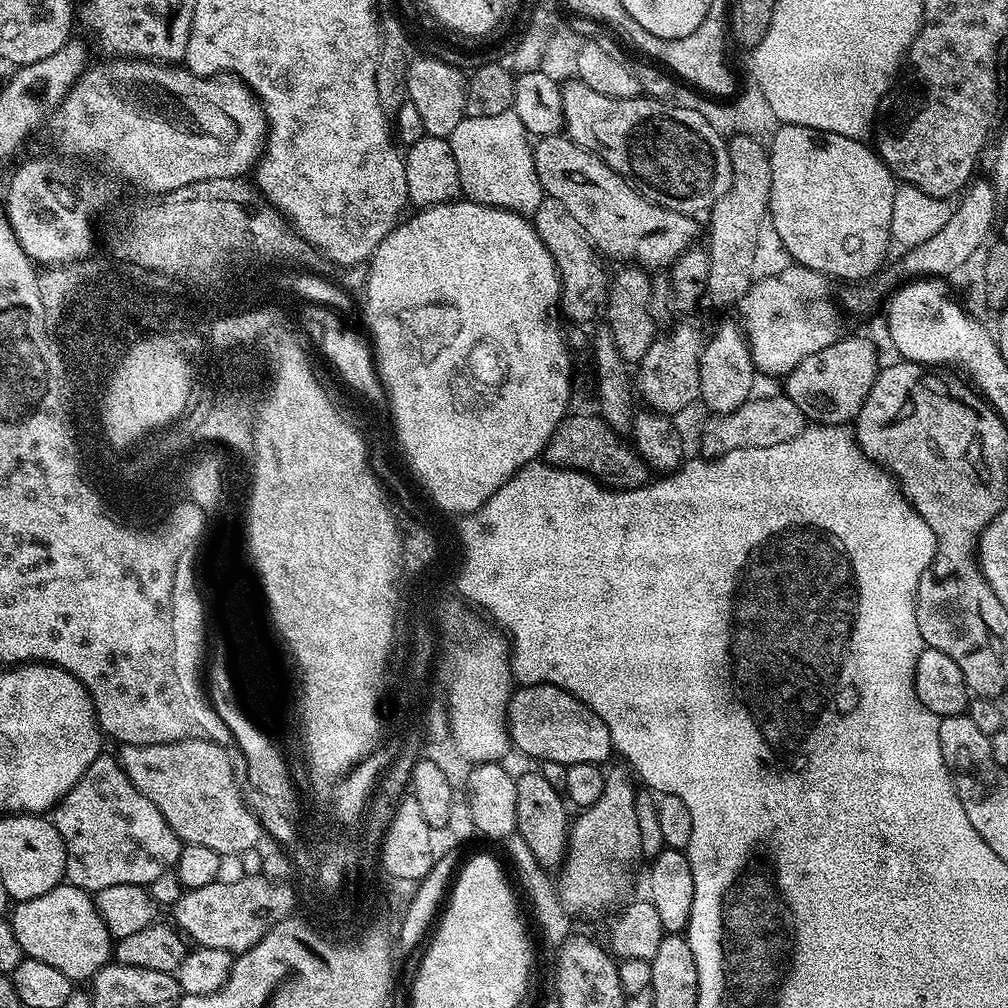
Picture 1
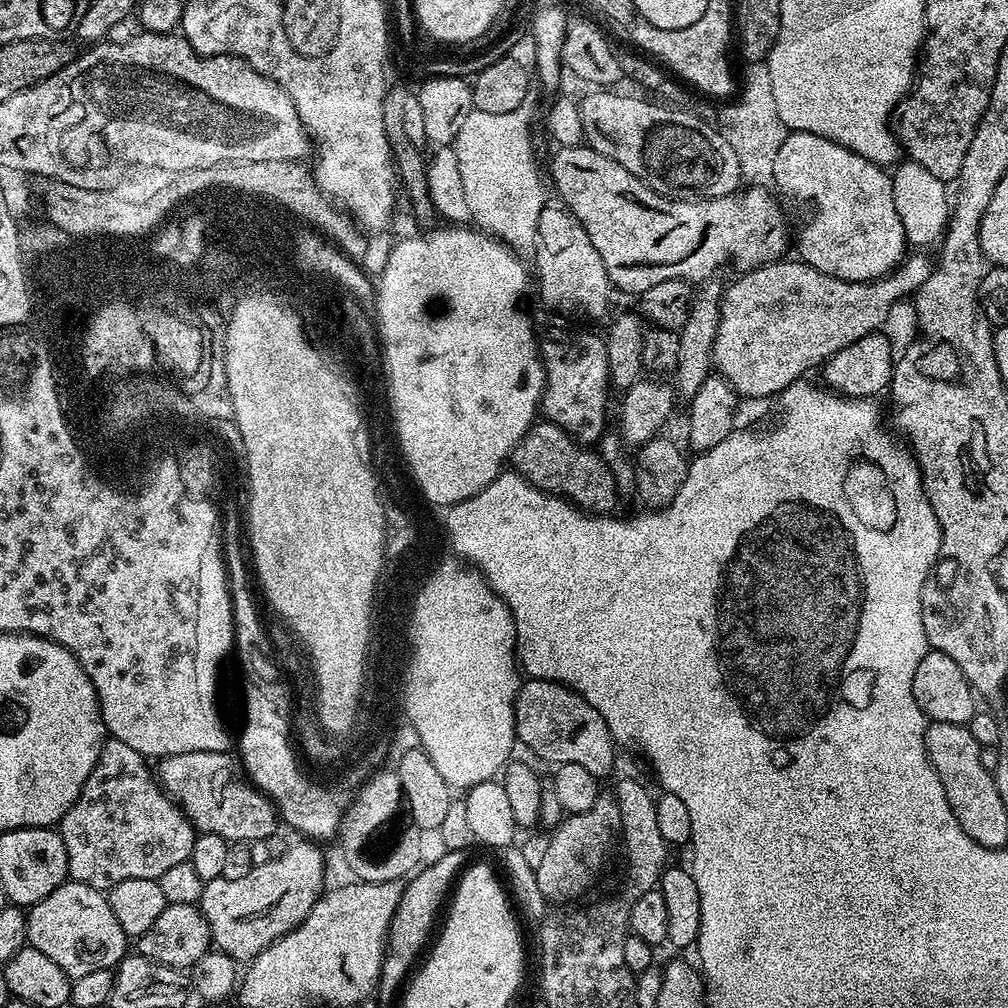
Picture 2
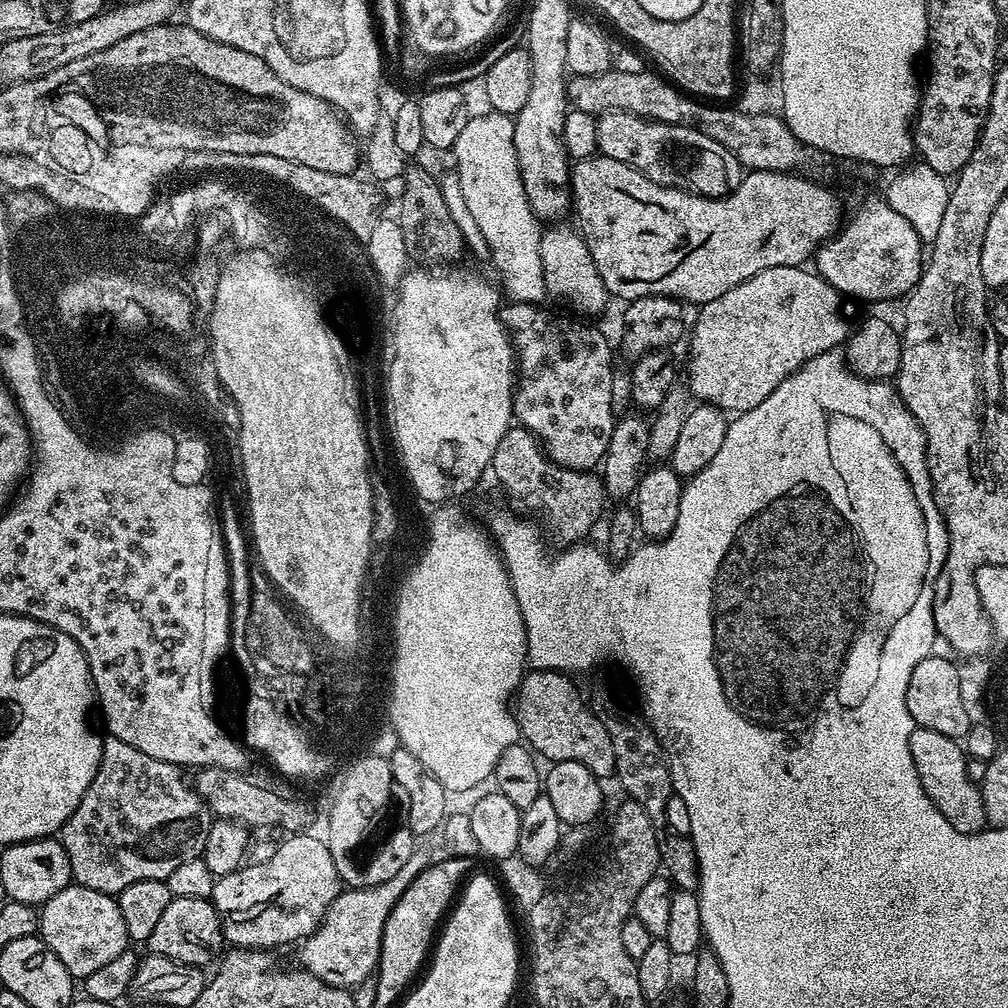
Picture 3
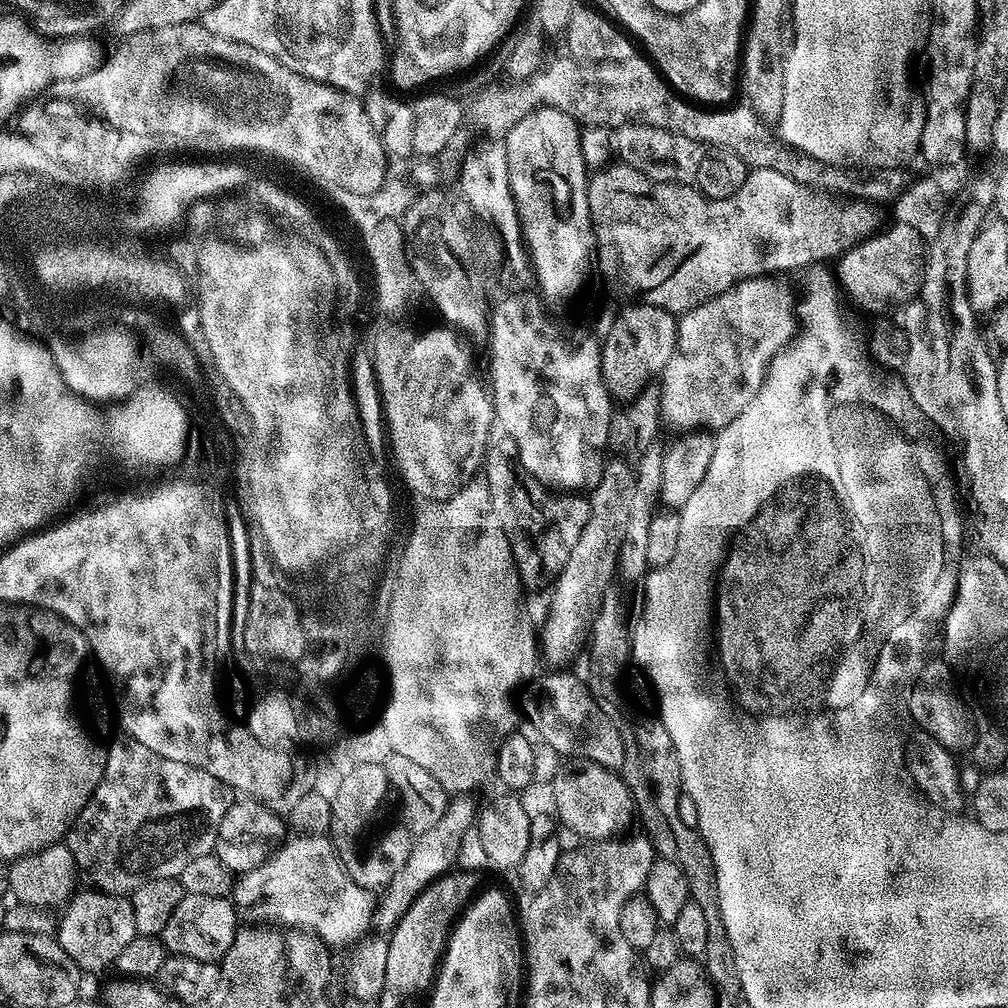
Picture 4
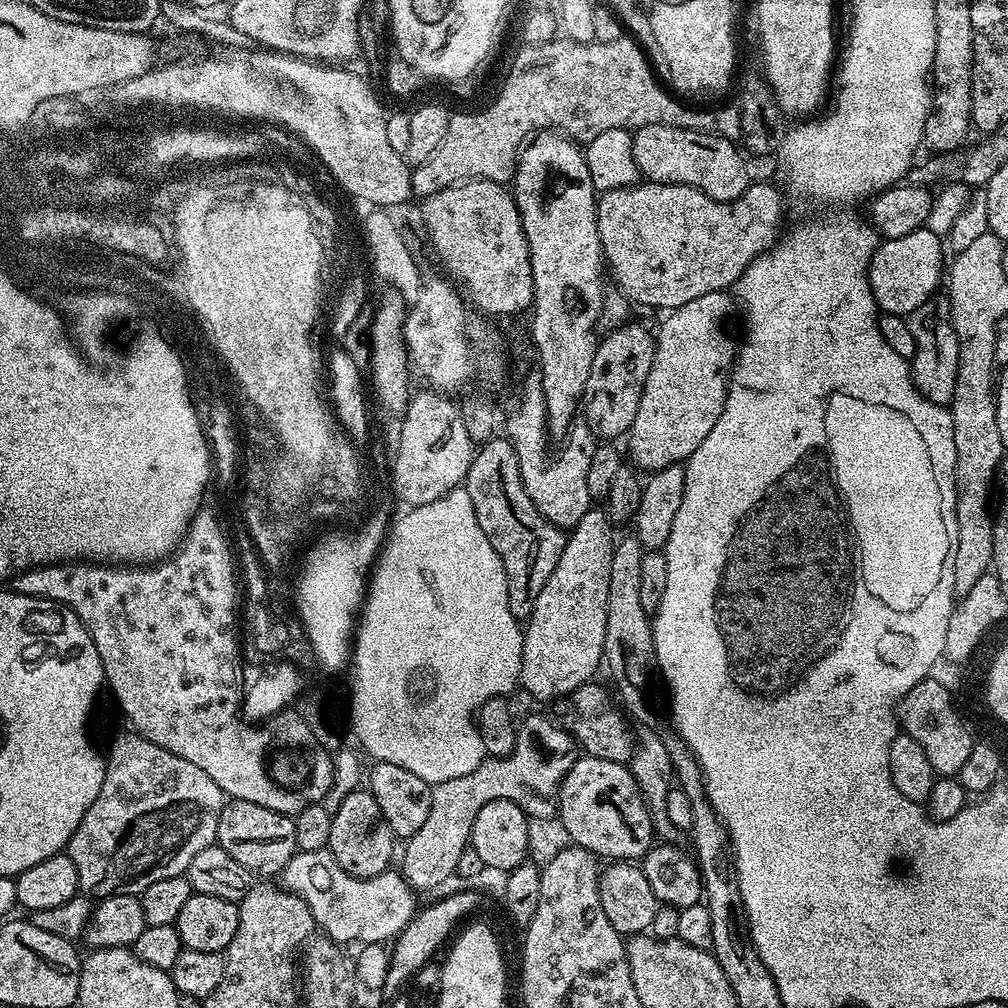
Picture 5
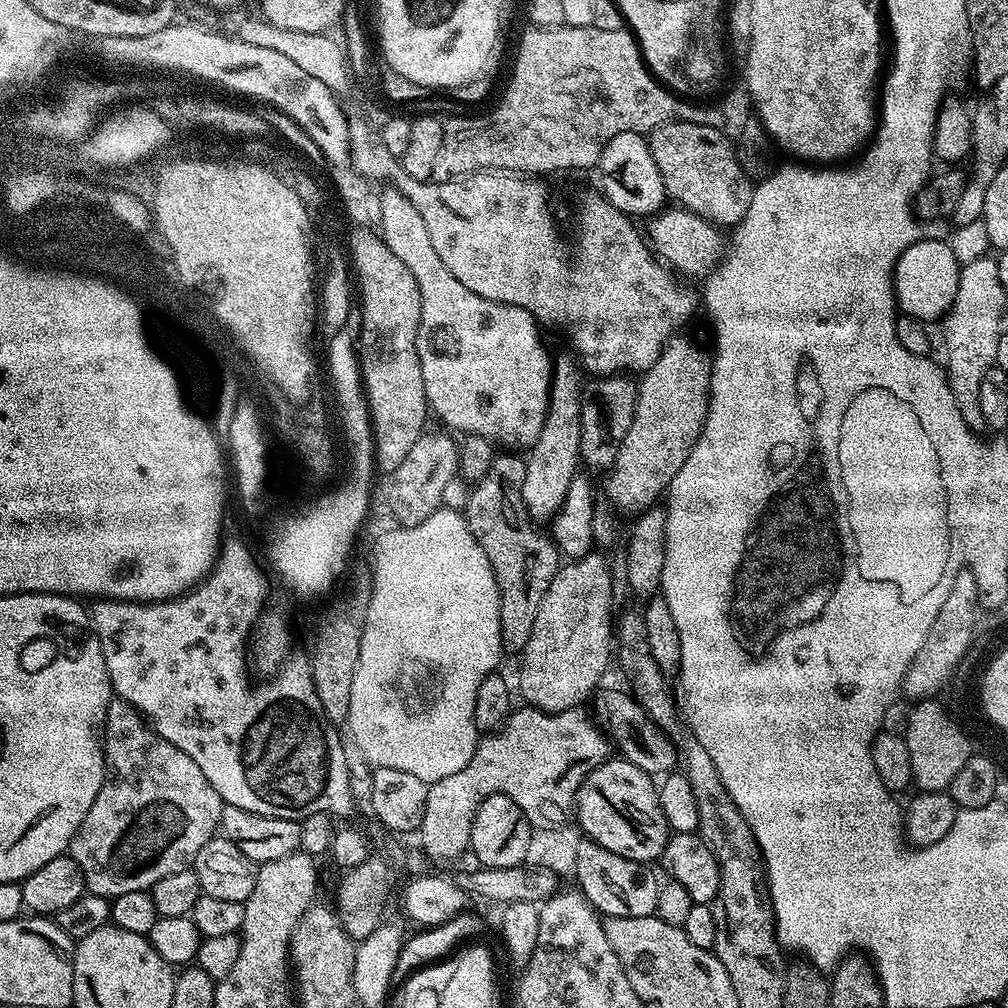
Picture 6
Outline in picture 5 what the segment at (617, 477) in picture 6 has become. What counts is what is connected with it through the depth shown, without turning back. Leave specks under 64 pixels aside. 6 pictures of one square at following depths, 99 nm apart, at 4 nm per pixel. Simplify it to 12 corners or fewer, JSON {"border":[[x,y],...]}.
{"border":[[727,291],[678,306],[627,433],[651,474],[722,418],[737,341]]}

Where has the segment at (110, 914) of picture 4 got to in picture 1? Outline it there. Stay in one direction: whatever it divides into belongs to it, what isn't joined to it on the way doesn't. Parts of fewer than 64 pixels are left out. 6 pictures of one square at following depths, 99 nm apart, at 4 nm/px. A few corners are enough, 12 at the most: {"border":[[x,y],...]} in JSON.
{"border":[[61,882],[19,901],[27,959],[91,981],[114,938],[93,897]]}

